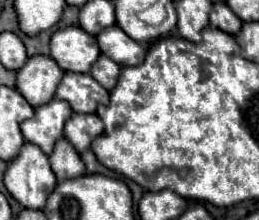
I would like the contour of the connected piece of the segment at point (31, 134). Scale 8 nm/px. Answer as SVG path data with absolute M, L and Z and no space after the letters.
M51 99L51 103L45 103L43 107L35 109L35 117L27 119L23 123L21 131L25 141L41 147L43 153L51 153L55 141L63 135L65 121L73 115L69 103L63 103L61 99Z

